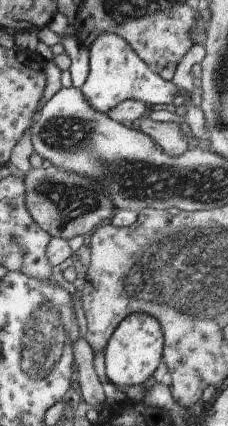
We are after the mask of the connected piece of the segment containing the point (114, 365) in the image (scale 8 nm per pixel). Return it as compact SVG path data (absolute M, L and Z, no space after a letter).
M129 314L126 315L109 336L104 347L104 372L106 378L113 386L120 389L123 386L141 386L147 378L152 377L152 373L161 363L162 329L155 318L149 314Z

